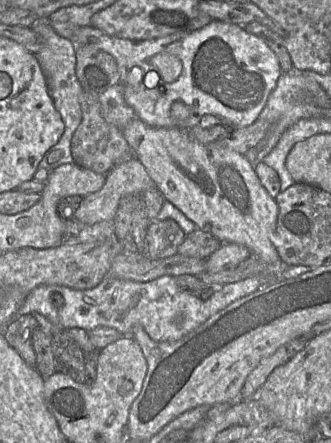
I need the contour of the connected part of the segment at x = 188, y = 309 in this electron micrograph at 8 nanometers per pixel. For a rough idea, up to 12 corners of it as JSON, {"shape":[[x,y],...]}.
{"shape":[[263,275],[199,297],[176,276],[137,282],[132,318],[156,342],[174,342],[238,299]]}

